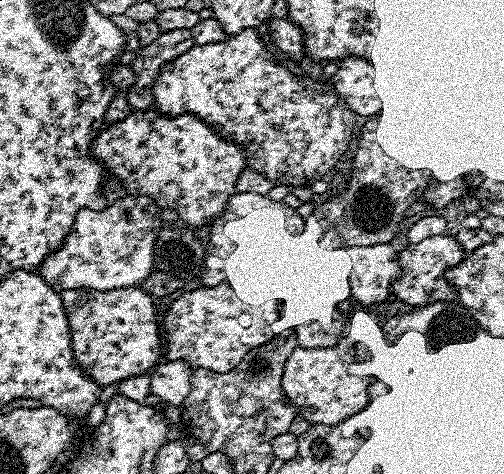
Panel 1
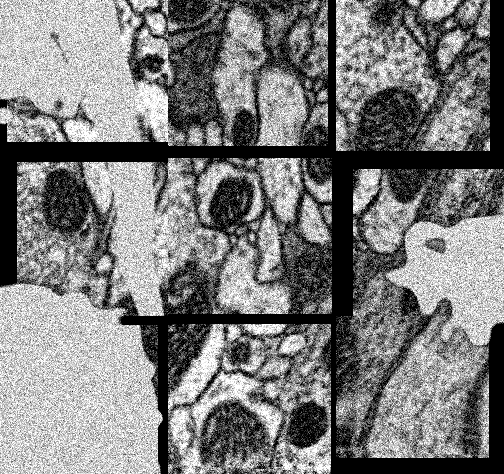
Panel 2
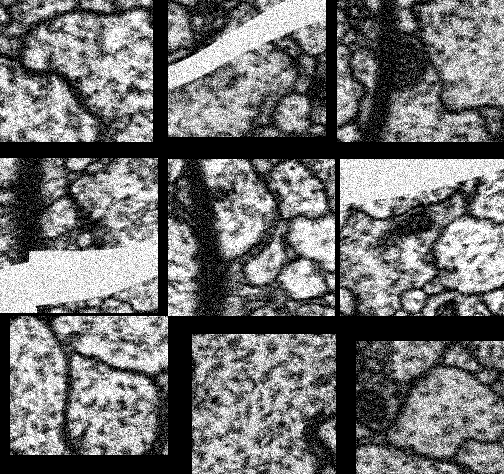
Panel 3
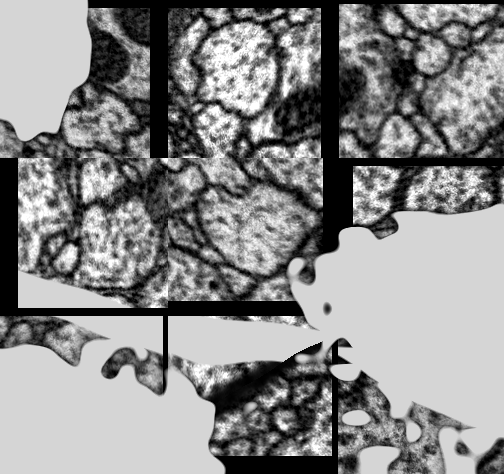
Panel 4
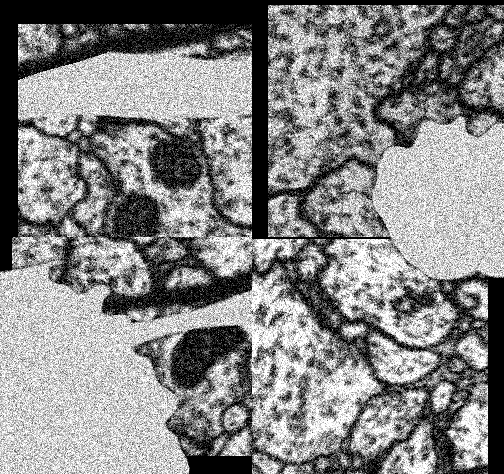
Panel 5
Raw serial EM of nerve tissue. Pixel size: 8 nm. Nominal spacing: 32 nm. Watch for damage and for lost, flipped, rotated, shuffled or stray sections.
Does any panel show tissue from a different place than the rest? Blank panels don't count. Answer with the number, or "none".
2

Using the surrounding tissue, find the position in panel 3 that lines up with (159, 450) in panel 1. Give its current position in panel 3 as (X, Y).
(283, 98)

